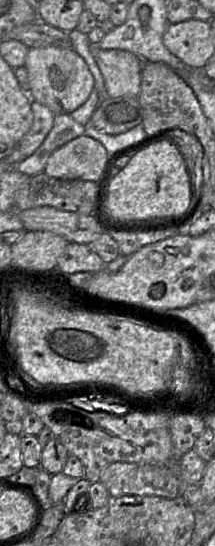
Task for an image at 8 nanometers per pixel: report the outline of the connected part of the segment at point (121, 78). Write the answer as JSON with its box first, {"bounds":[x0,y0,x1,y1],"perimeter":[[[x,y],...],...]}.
{"bounds":[91,43,144,97],"perimeter":[[[91,43],[94,59],[103,75],[108,97],[138,97],[144,61],[136,54],[121,49],[102,49]]]}

